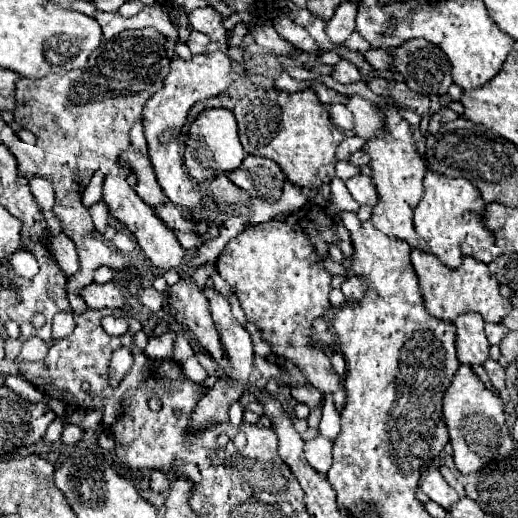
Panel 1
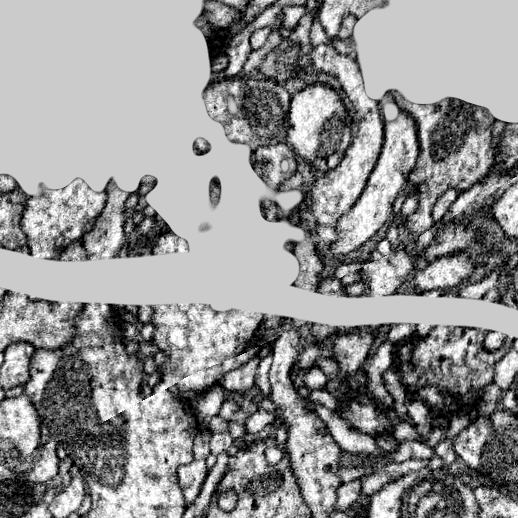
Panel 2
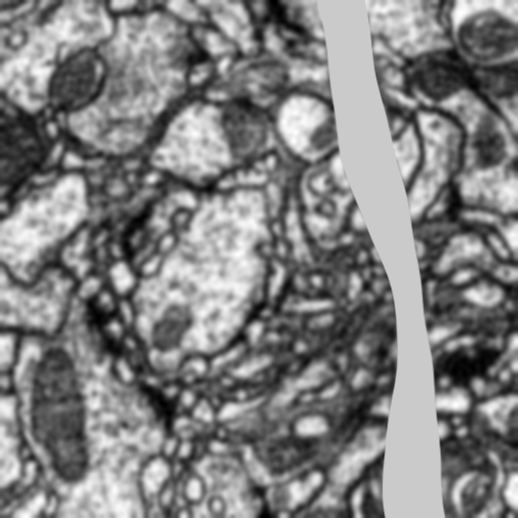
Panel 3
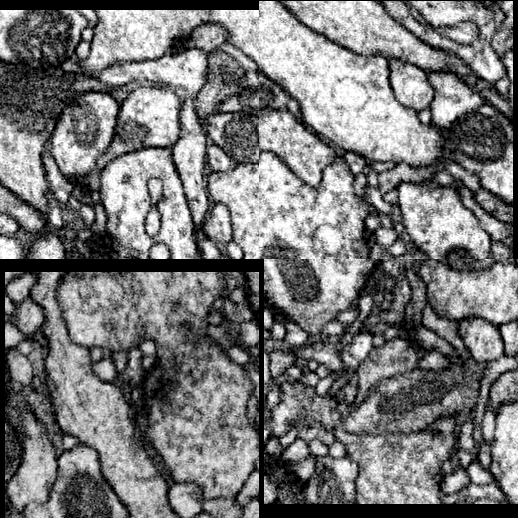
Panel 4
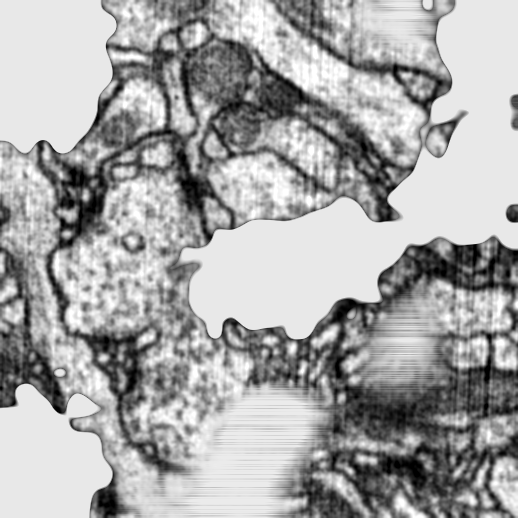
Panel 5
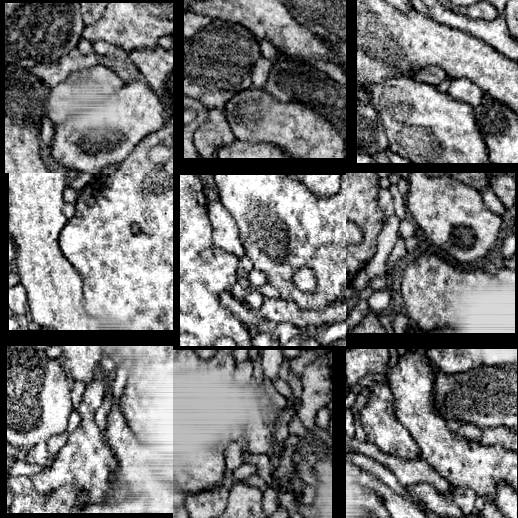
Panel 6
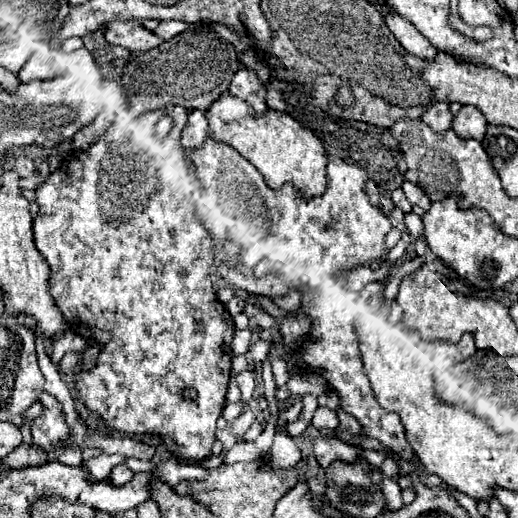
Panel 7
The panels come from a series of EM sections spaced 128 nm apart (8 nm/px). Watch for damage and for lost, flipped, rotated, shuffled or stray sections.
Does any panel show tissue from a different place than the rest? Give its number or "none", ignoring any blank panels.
none

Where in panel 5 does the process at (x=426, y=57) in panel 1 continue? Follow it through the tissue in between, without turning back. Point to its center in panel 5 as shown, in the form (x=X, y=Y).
(x=421, y=88)

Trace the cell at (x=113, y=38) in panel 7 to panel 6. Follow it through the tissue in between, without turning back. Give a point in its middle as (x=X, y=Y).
(x=157, y=65)

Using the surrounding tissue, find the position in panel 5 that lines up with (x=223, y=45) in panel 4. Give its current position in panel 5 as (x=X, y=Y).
(x=223, y=36)

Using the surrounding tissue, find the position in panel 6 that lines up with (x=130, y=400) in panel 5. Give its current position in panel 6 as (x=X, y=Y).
(x=136, y=395)

